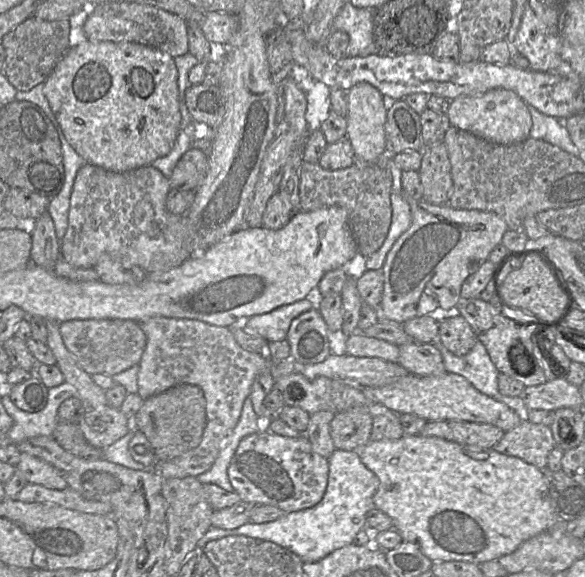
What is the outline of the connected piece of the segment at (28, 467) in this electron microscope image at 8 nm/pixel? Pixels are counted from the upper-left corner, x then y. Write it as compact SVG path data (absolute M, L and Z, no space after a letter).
M21 453L17 469L21 471L28 483L39 484L57 490L68 487L65 478L59 470L27 453Z

